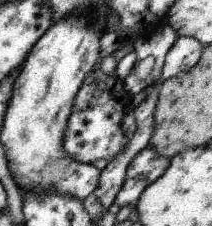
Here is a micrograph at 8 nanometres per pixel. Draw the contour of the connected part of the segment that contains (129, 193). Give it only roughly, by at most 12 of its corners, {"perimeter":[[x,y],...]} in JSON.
{"perimeter":[[153,147],[128,165],[114,202],[137,207],[141,193],[165,173],[170,160]]}

